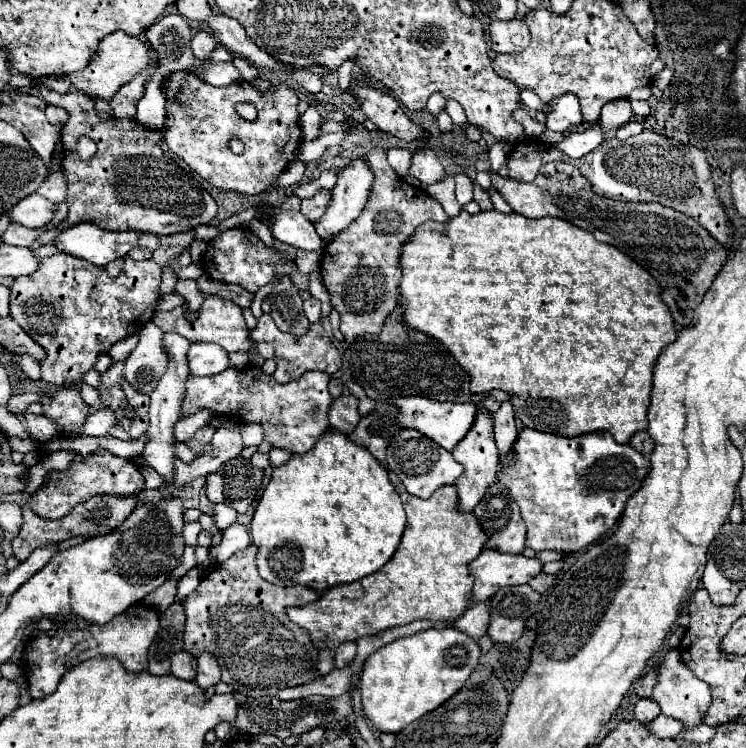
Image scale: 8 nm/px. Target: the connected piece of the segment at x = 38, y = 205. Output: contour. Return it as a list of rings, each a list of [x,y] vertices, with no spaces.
[[[31,194],[13,206],[9,216],[13,218],[13,222],[17,222],[21,226],[43,228],[51,222],[55,210],[57,210],[55,202],[51,202],[39,194]]]

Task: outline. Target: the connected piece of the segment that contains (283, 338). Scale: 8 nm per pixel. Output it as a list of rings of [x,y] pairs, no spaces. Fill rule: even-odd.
[[[267,314],[267,320],[259,320],[257,328],[253,332],[249,332],[249,338],[255,342],[267,342],[275,348],[277,370],[275,370],[273,378],[279,384],[287,384],[287,382],[303,376],[309,370],[321,370],[327,374],[335,374],[341,368],[341,356],[337,356],[337,348],[331,342],[331,338],[325,334],[321,324],[311,324],[307,336],[291,336],[291,334],[279,332],[275,322],[271,320],[271,314]]]

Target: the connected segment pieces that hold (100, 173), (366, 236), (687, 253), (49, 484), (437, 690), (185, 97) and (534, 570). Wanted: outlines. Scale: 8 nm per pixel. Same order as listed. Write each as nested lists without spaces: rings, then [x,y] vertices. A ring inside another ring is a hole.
[[[39,86],[39,90],[47,104],[55,104],[69,112],[69,118],[61,130],[69,216],[57,228],[45,230],[37,238],[39,244],[55,242],[63,228],[69,228],[81,220],[117,232],[139,230],[167,236],[187,232],[201,224],[211,224],[217,218],[217,204],[213,196],[201,190],[201,182],[191,172],[185,172],[169,154],[163,152],[159,132],[147,130],[137,120],[111,118],[109,122],[101,122],[93,100],[83,92],[57,94],[45,86]],[[81,136],[87,136],[97,144],[97,152],[89,160],[81,160],[77,156],[75,144]]]
[[[375,148],[367,154],[361,154],[359,158],[365,160],[365,164],[373,172],[373,186],[371,186],[367,204],[365,204],[363,212],[359,214],[359,218],[347,230],[343,230],[337,236],[337,240],[333,240],[331,244],[327,244],[323,248],[323,258],[321,258],[321,282],[331,296],[331,306],[339,312],[339,318],[341,318],[339,330],[347,342],[353,342],[359,334],[365,334],[365,332],[377,334],[383,328],[387,316],[399,304],[399,294],[401,294],[399,282],[403,276],[399,256],[401,256],[403,244],[413,236],[415,228],[429,220],[441,222],[441,224],[445,224],[449,220],[449,216],[443,212],[443,206],[437,200],[431,200],[431,196],[427,196],[421,188],[407,184],[401,176],[395,174],[395,170],[387,162],[385,150]]]
[[[549,162],[529,184],[491,174],[493,188],[505,198],[513,212],[527,218],[555,216],[587,232],[599,242],[611,244],[641,264],[661,286],[663,302],[669,306],[679,328],[689,326],[693,310],[711,288],[715,276],[727,262],[727,250],[697,220],[655,202],[617,202],[597,196],[579,168],[567,162]]]
[[[101,450],[89,456],[85,462],[81,462],[81,456],[77,456],[71,464],[71,470],[67,472],[51,472],[45,480],[45,486],[39,488],[29,498],[29,508],[45,520],[57,520],[65,516],[77,502],[87,500],[95,494],[133,494],[139,492],[141,488],[143,488],[143,476],[133,462],[123,460],[107,450]]]
[[[429,628],[399,638],[367,658],[361,698],[367,718],[379,732],[399,732],[457,694],[479,662],[479,642],[455,628]]]
[[[173,72],[171,74],[171,88],[165,91],[166,112],[165,112],[165,132],[167,132],[167,148],[177,154],[185,164],[191,166],[203,180],[209,184],[221,188],[221,190],[233,190],[239,194],[261,194],[269,188],[277,188],[273,182],[277,182],[279,174],[295,160],[303,134],[299,126],[299,112],[297,112],[297,92],[289,88],[287,84],[277,84],[269,92],[259,92],[255,86],[249,82],[235,82],[229,86],[211,86],[203,82],[192,72]],[[239,102],[251,102],[259,110],[259,116],[255,122],[243,120],[235,106]],[[237,138],[245,144],[245,156],[235,156],[229,148],[229,142]]]
[[[483,550],[471,564],[475,576],[473,604],[489,600],[503,586],[521,586],[535,578],[543,564],[537,558],[523,554],[501,554],[495,550]]]

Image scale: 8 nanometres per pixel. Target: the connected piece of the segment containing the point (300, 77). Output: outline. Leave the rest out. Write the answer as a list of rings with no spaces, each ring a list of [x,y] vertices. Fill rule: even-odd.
[[[297,70],[297,72],[293,72],[293,78],[295,78],[295,82],[299,82],[309,94],[317,94],[317,92],[321,90],[321,86],[323,86],[321,78],[315,76],[315,74],[311,74],[311,72],[307,72],[307,70]]]

